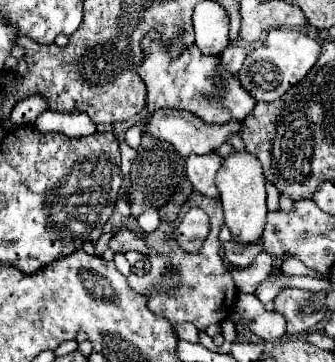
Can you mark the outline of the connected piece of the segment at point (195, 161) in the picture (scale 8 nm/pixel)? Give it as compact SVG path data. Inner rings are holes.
M216 153L208 155L190 155L186 159L186 175L194 189L206 197L218 197L218 189L214 185L216 171L222 165L222 157Z

